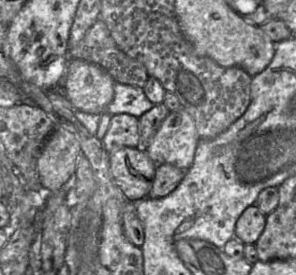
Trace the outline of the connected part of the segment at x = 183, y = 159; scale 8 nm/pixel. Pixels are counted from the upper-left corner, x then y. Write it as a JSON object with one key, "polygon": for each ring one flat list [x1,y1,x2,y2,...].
{"polygon":[[180,108,168,114,151,141,142,148,157,165,171,164,186,171,193,163,199,141,193,118]]}

